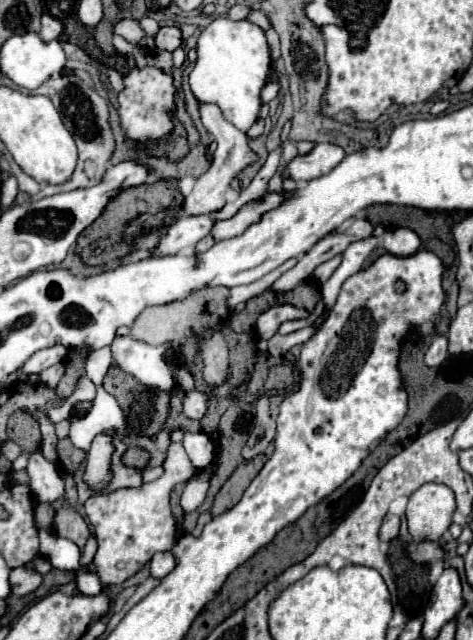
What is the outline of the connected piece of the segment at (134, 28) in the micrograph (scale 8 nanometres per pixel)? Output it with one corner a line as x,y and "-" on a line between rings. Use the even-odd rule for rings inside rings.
121,20
121,22
117,22
115,24
115,34
123,36
131,44
137,44
141,38
147,36
137,20

